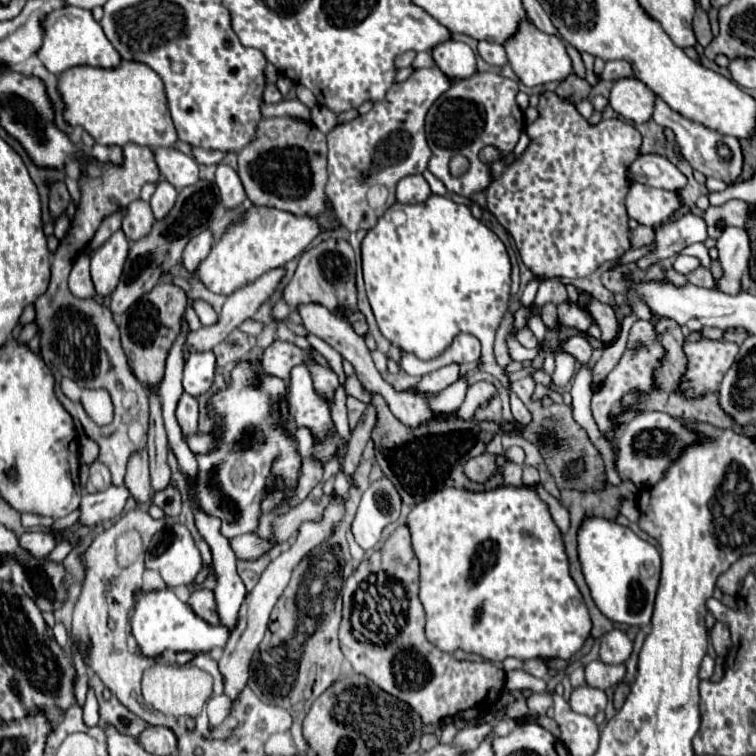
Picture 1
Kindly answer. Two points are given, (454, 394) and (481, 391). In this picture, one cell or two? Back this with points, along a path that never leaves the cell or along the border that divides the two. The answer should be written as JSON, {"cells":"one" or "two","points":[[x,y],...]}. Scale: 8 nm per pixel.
{"cells":"two","points":[[452,414],[457,412],[459,407],[463,406],[470,386]]}

